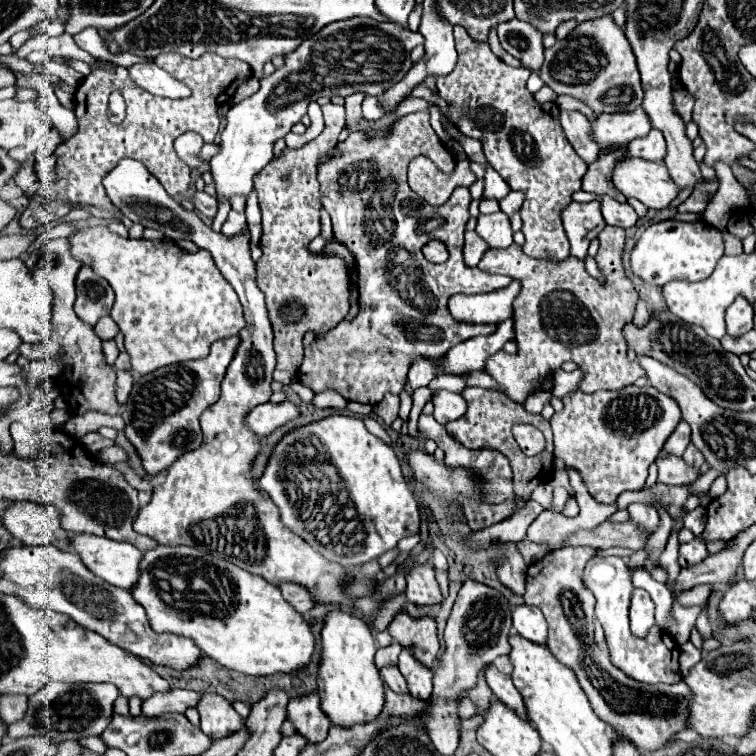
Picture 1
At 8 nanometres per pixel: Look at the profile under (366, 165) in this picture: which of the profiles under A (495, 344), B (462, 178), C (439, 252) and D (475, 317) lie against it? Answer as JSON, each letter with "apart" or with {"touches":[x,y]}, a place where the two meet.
{"A":{"touches":[470,338]},"B":{"touches":[437,167]},"C":{"touches":[436,262]},"D":{"touches":[473,294]}}

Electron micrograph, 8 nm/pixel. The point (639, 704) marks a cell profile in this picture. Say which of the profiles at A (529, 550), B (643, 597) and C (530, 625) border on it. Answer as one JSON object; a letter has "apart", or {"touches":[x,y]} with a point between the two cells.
{"A":{"touches":[541,559]},"B":"apart","C":{"touches":[543,617]}}

